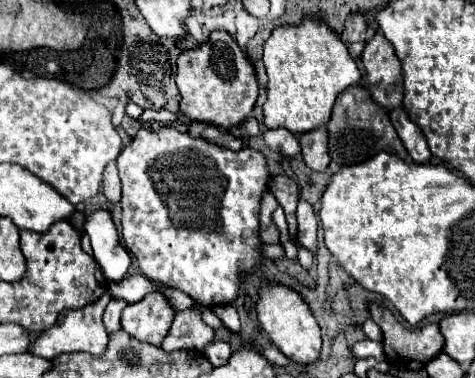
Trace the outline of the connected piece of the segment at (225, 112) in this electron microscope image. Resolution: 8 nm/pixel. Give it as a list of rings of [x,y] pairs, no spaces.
[[[214,31],[210,35],[210,43],[204,43],[198,49],[184,51],[178,57],[176,85],[180,91],[182,115],[186,115],[190,121],[202,121],[222,127],[224,131],[240,125],[246,117],[250,117],[258,97],[254,67],[240,51],[232,35],[228,35],[226,31]]]

